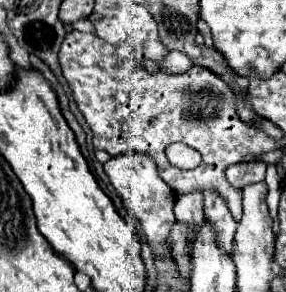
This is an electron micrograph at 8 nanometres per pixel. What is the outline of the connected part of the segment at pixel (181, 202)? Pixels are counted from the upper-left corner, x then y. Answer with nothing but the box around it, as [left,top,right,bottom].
[175,191,203,229]

